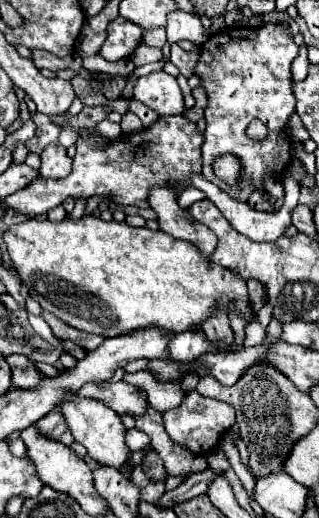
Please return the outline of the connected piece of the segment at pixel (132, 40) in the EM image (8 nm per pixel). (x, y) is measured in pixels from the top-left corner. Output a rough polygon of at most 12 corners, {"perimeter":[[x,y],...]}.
{"perimeter":[[123,16],[109,22],[99,56],[129,58],[143,30]]}

